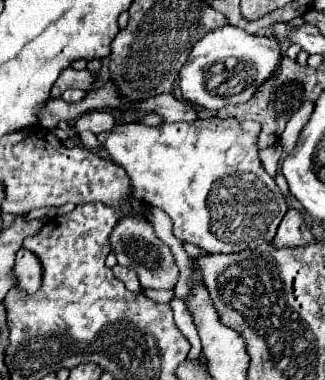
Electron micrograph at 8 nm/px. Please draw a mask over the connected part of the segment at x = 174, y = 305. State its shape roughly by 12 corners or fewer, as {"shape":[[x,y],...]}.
{"shape":[[176,297],[170,307],[177,327],[198,359],[202,345],[190,311]]}

